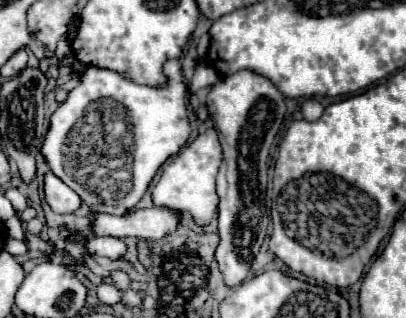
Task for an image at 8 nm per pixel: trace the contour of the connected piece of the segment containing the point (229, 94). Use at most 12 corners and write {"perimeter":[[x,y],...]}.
{"perimeter":[[220,76],[216,262],[238,288],[266,238],[266,160],[286,98]]}

